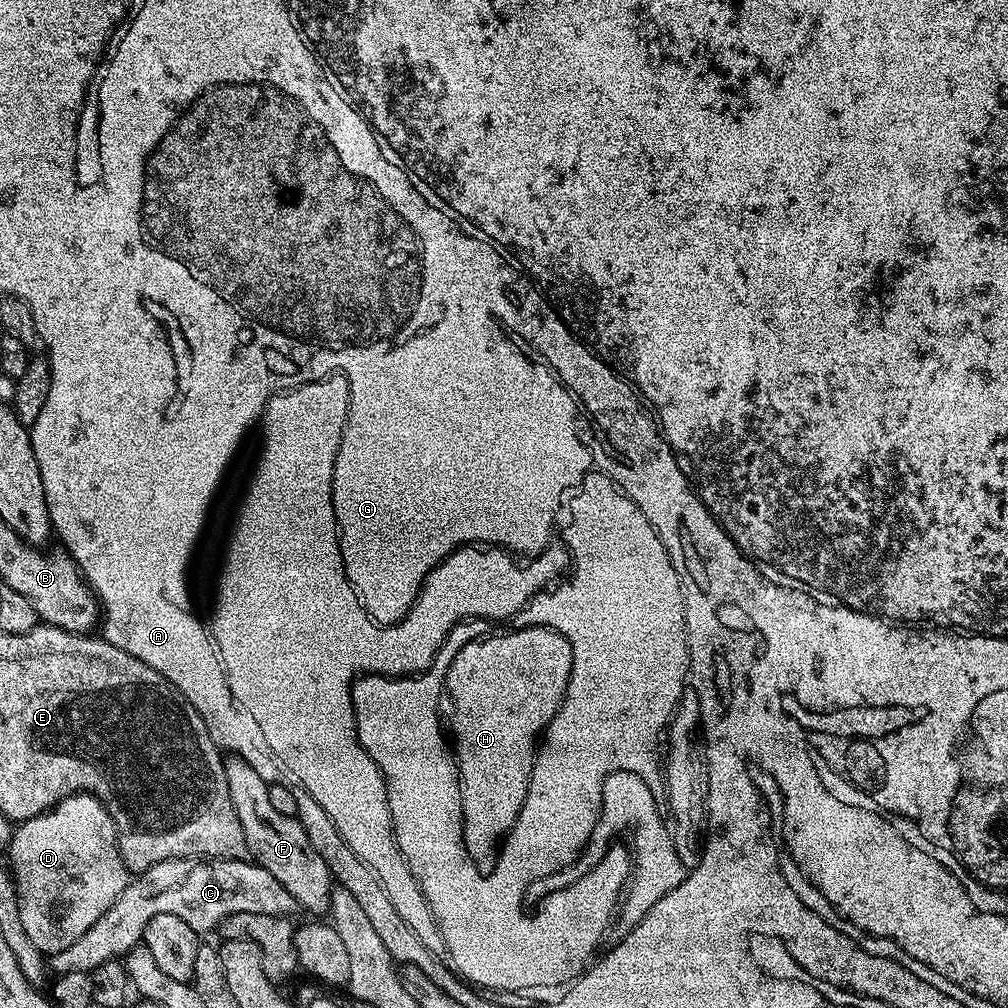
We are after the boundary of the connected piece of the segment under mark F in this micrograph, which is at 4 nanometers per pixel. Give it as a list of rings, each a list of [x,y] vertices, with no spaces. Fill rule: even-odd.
[[[229,755],[224,761],[224,773],[234,814],[238,814],[238,822],[242,822],[242,834],[246,834],[249,857],[270,870],[270,874],[274,874],[274,878],[278,878],[278,882],[282,882],[282,886],[294,894],[301,909],[327,913],[332,906],[334,877],[322,854],[310,846],[308,831],[303,824],[295,816],[278,814],[278,810],[274,810],[270,802],[268,781],[241,756]]]

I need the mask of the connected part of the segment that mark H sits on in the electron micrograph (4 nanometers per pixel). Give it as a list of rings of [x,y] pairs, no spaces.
[[[520,626],[517,632],[504,632],[501,636],[496,637],[491,636],[491,634],[485,635],[477,641],[476,646],[467,646],[460,651],[448,668],[446,696],[447,699],[452,699],[452,728],[450,724],[450,736],[454,741],[454,751],[462,752],[462,758],[456,758],[456,765],[460,768],[460,776],[466,776],[468,788],[470,788],[470,808],[462,808],[462,814],[464,815],[464,845],[468,851],[468,857],[471,858],[472,864],[476,867],[477,873],[491,874],[497,871],[498,865],[501,863],[502,856],[490,856],[490,836],[492,836],[494,828],[498,828],[496,820],[508,820],[508,790],[512,790],[514,796],[516,796],[516,792],[528,790],[530,774],[536,761],[536,749],[542,739],[536,733],[536,728],[545,730],[548,727],[548,723],[554,718],[556,711],[559,710],[562,698],[566,694],[566,686],[568,685],[571,669],[572,651],[570,650],[570,642],[566,638],[562,638],[562,634],[558,634],[553,628],[539,626]]]

